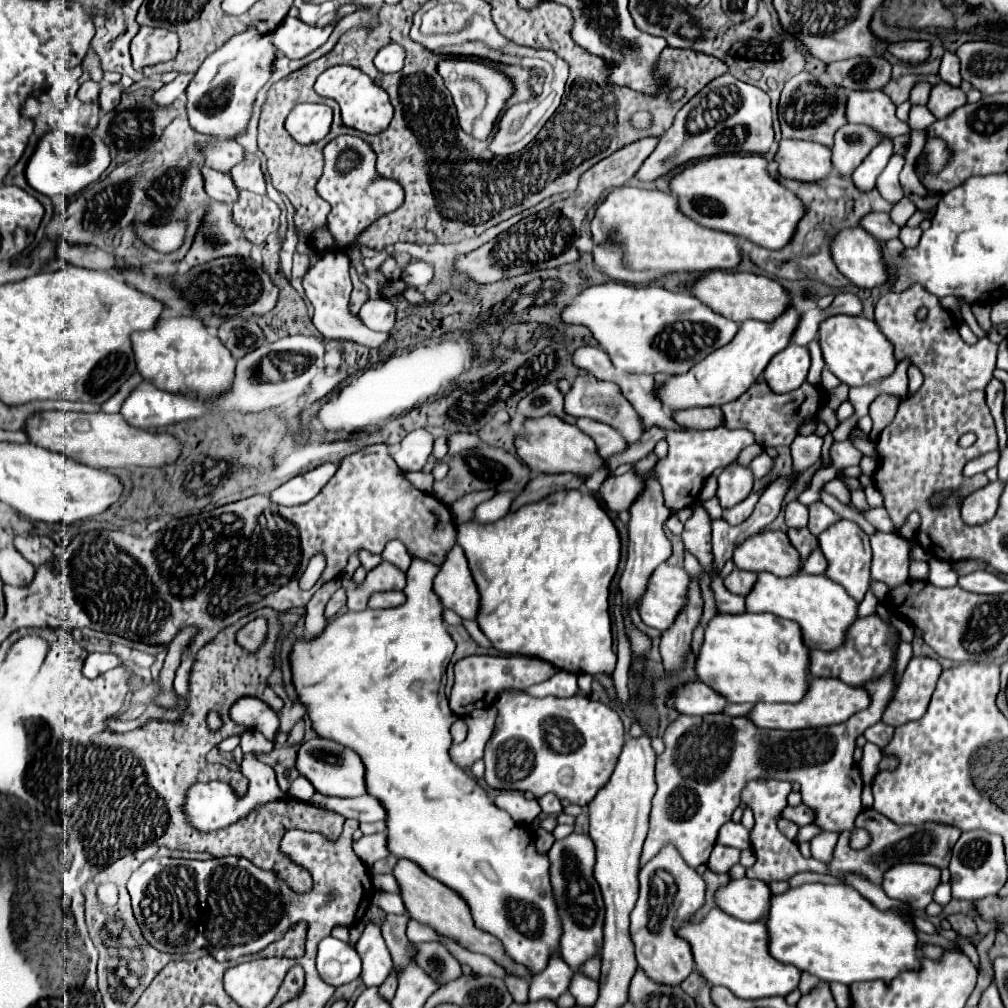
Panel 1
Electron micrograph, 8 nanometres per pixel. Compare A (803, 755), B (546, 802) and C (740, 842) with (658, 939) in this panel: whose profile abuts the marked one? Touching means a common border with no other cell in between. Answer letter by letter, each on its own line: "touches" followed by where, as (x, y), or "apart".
A: touches (676, 849)
B: apart
C: apart

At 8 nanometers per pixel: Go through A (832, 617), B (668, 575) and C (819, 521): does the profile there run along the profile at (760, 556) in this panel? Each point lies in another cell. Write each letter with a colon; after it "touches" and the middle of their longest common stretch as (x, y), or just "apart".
A: touches (777, 575)
B: apart
C: apart

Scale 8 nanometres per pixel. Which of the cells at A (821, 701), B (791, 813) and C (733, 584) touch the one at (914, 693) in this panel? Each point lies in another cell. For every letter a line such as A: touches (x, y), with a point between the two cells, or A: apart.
A: apart
B: apart
C: apart

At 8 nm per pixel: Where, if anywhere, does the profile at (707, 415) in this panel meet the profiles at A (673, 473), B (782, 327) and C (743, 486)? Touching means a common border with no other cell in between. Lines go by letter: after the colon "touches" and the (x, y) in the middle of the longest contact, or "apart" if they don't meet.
A: touches (703, 429)
B: touches (695, 406)
C: apart

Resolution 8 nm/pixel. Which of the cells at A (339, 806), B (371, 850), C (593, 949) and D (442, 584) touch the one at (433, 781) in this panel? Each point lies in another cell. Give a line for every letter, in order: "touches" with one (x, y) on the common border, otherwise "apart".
A: touches (380, 803)
B: touches (386, 842)
C: touches (555, 901)
D: touches (433, 589)

